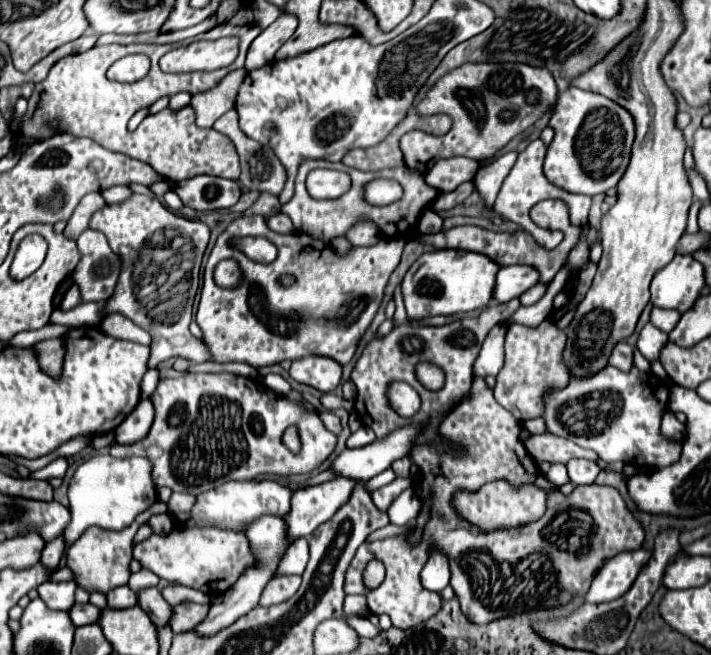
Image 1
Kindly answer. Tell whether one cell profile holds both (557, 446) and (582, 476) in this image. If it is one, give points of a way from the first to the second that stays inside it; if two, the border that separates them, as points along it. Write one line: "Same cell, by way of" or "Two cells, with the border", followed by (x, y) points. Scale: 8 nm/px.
Two cells, with the border (565, 464), (568, 463), (570, 459), (575, 458), (584, 458), (596, 462)

